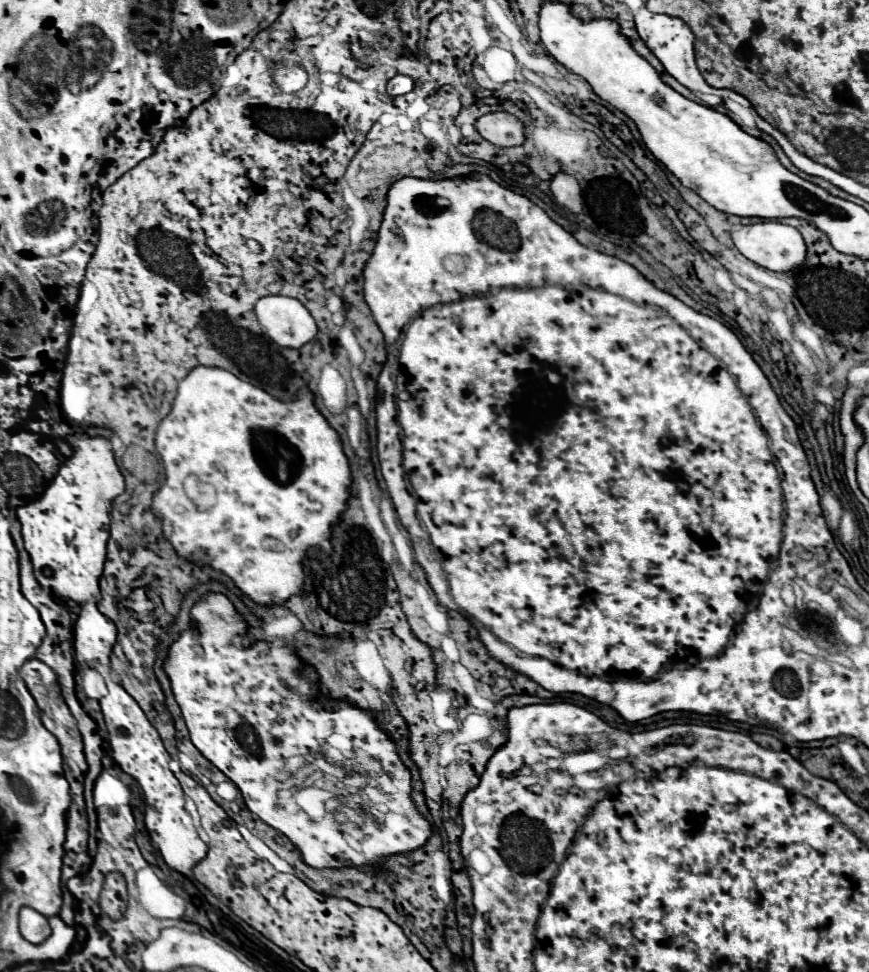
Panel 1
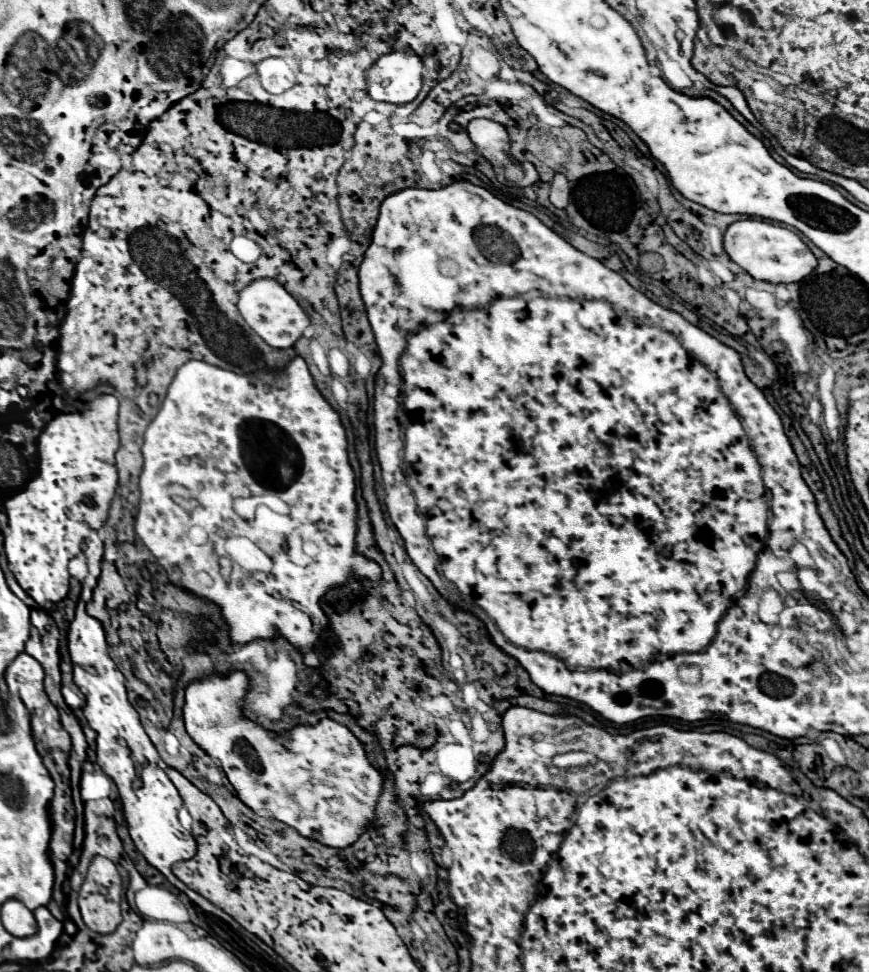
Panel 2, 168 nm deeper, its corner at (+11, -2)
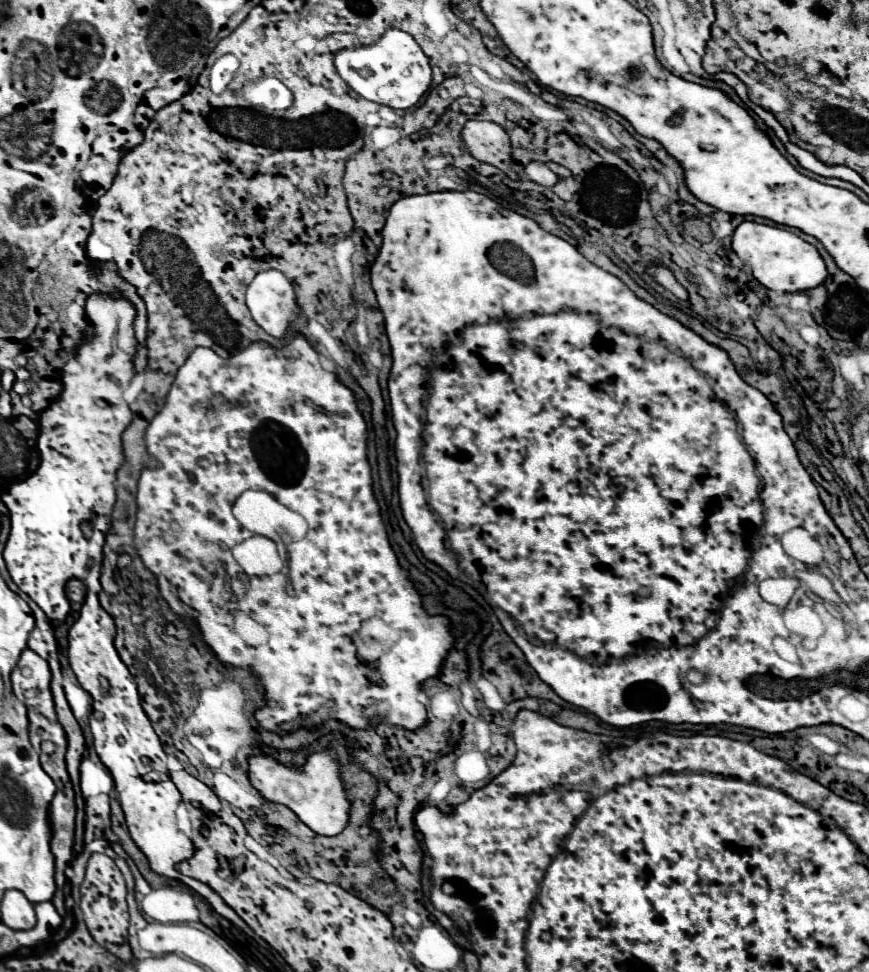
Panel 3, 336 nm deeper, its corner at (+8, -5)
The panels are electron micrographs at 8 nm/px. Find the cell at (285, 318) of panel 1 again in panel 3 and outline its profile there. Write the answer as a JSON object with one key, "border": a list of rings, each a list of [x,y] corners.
{"border":[[[278,270],[256,274],[246,290],[246,306],[254,322],[278,340],[286,336],[290,322],[300,314],[294,286]]]}

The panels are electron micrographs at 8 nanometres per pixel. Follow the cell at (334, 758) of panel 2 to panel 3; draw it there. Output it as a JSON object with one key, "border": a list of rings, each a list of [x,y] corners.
{"border":[[[330,750],[310,754],[302,766],[282,764],[270,754],[252,754],[248,756],[248,780],[264,800],[290,808],[320,836],[336,836],[348,824],[350,800],[340,776],[340,764]]]}

